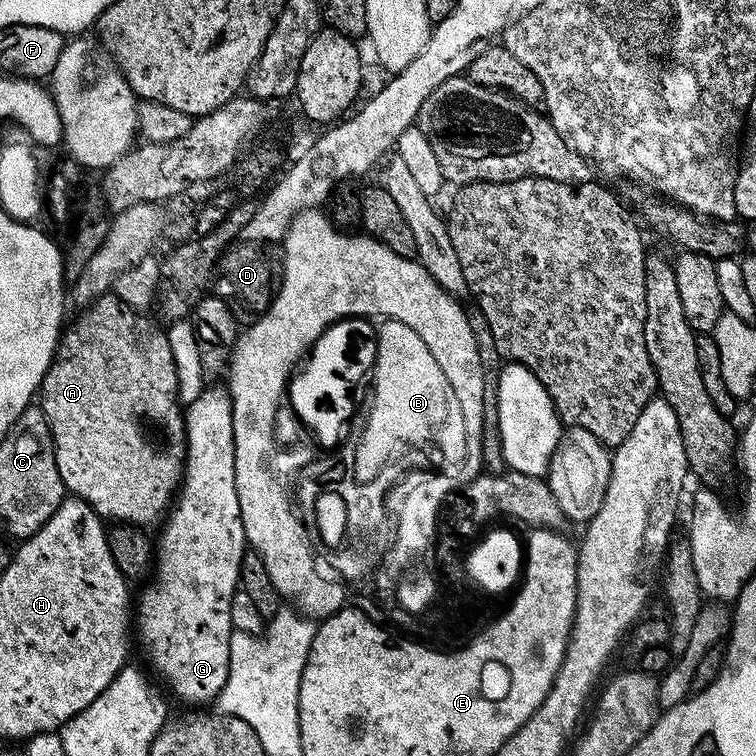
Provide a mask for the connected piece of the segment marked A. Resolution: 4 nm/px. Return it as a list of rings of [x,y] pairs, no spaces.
[[[114,294],[99,296],[80,314],[81,316],[73,324],[71,321],[63,329],[60,342],[56,345],[56,356],[52,360],[52,365],[46,370],[38,393],[38,407],[46,414],[46,422],[50,426],[50,434],[54,442],[54,458],[58,462],[58,474],[65,489],[73,497],[91,504],[92,509],[105,521],[147,526],[146,524],[152,524],[156,519],[159,521],[169,511],[182,483],[184,459],[188,456],[188,439],[184,429],[185,409],[176,395],[178,382],[181,379],[178,375],[178,365],[174,362],[174,355],[170,350],[167,331],[155,319],[147,320],[149,318],[147,315],[135,312],[130,306],[126,306],[122,298]]]

